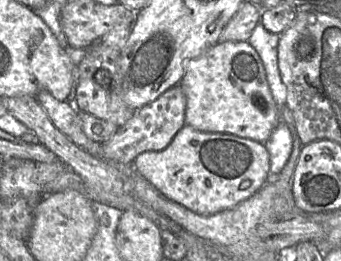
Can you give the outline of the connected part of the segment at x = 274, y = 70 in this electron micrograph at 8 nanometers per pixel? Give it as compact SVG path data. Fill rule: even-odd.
M259 21L247 41L262 60L272 97L280 110L286 105L286 87L278 68L279 39L279 34L269 32Z

